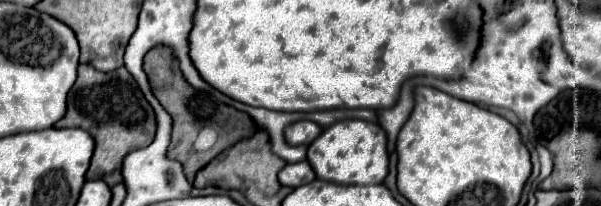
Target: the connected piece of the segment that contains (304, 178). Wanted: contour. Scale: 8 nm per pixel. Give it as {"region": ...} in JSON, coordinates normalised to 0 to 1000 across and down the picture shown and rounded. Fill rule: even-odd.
{"region":[[[509,777],[502,786],[489,786],[489,796],[476,796],[466,835],[463,835],[463,874],[469,903],[483,903],[483,913],[493,913],[493,903],[502,903],[502,893],[512,893],[526,864],[522,825],[516,816],[516,796]]]}

